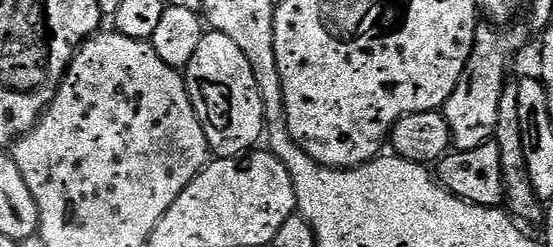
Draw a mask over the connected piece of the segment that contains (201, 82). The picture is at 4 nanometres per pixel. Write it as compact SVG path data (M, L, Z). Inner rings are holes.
M206 30L201 36L195 57L183 68L185 88L191 97L191 105L199 117L199 125L203 125L203 133L209 142L210 152L218 159L233 159L236 155L244 155L256 148L266 134L265 110L263 97L259 93L259 85L255 81L255 73L251 73L251 61L243 57L243 49L231 41L222 31Z

